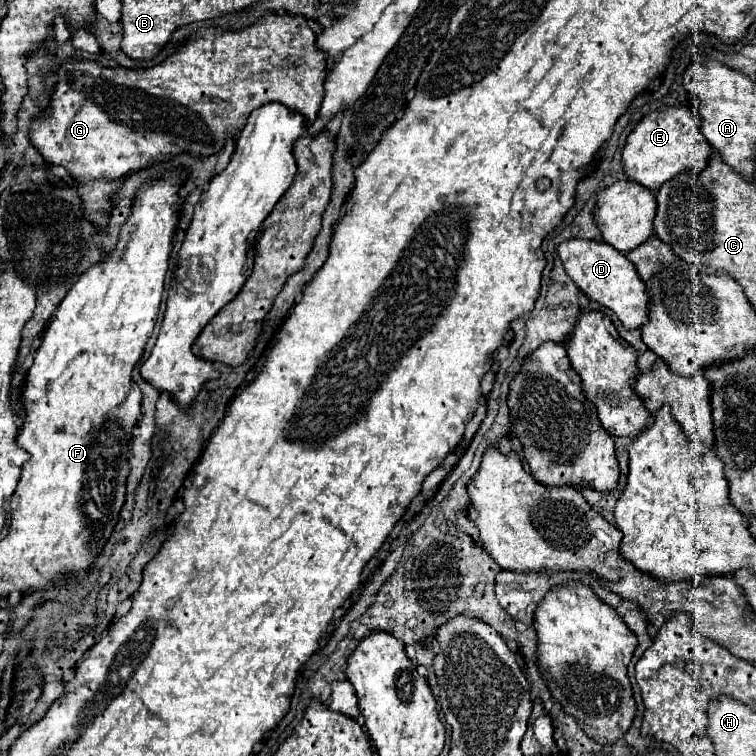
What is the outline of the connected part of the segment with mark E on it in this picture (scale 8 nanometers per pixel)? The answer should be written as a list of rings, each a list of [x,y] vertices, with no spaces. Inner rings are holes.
[[[666,106],[666,112],[648,112],[628,134],[626,146],[622,150],[622,166],[628,178],[656,192],[660,184],[670,180],[670,176],[680,174],[682,170],[702,172],[710,154],[712,146],[700,130],[700,118],[686,106]]]

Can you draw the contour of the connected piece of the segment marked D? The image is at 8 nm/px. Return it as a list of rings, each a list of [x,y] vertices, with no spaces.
[[[566,240],[558,246],[558,256],[564,264],[566,274],[576,286],[592,300],[610,308],[626,328],[640,328],[648,318],[648,296],[644,282],[640,280],[634,264],[616,248],[596,240]]]

